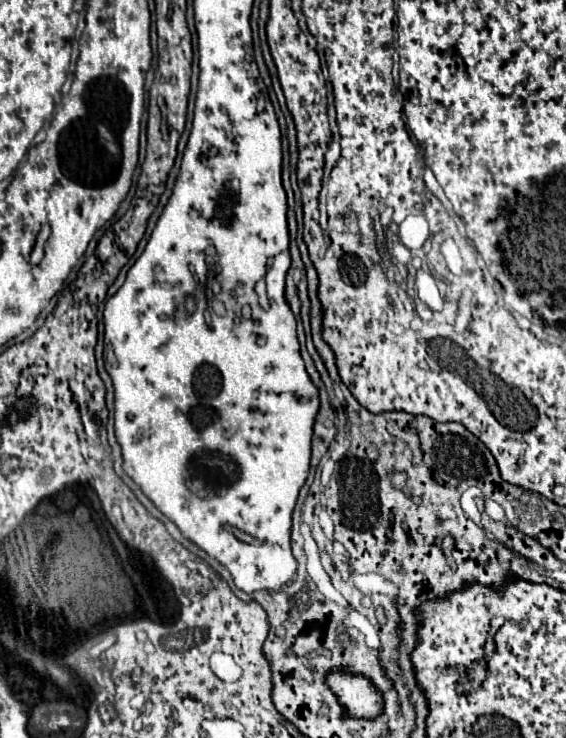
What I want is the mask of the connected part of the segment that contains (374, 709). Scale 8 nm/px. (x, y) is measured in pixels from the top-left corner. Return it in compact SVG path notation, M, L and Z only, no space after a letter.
M331 672L327 682L329 688L337 694L339 702L347 706L349 716L373 718L381 712L381 696L371 688L367 678L345 672Z

